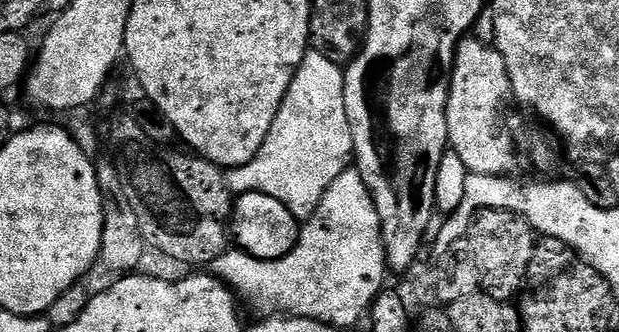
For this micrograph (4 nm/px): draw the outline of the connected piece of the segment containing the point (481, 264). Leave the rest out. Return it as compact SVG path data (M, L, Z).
M483 209L471 216L467 234L469 252L477 266L479 287L492 299L505 301L529 273L529 262L533 256L535 232L526 219L510 211Z

